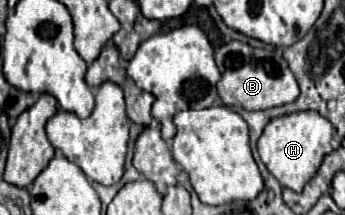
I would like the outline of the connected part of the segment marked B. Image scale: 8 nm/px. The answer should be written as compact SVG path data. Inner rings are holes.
M234 40L224 44L216 52L216 66L222 72L222 78L216 88L224 106L240 106L244 110L268 110L268 108L290 104L300 94L296 78L290 72L282 54L280 54L280 72L278 72L274 54L264 50L254 50L248 44Z

